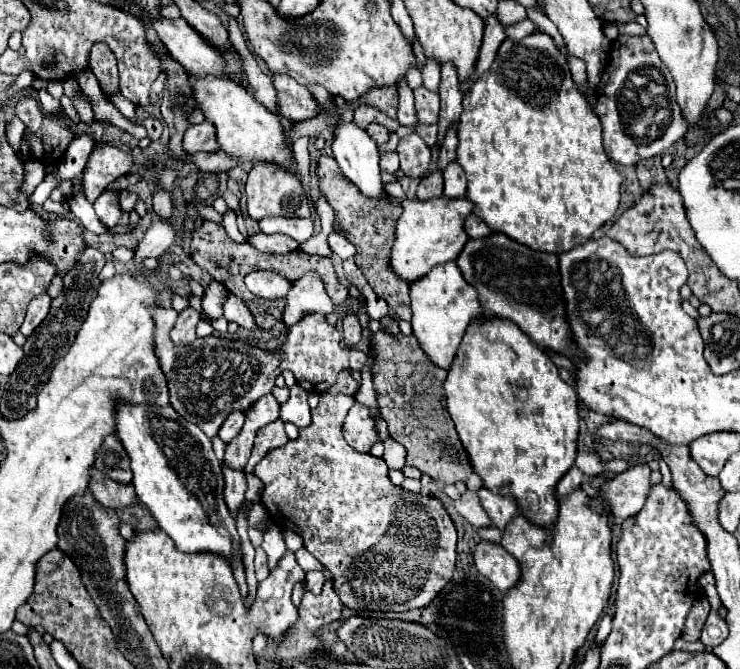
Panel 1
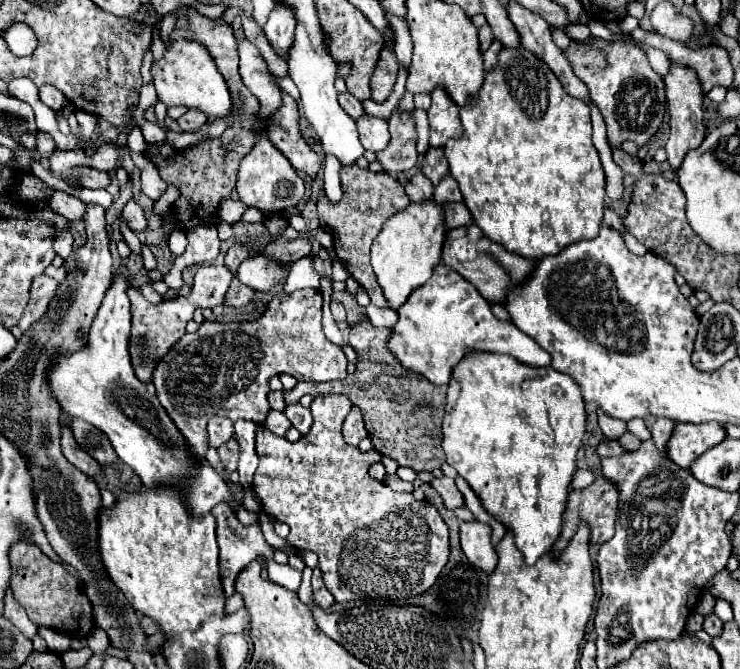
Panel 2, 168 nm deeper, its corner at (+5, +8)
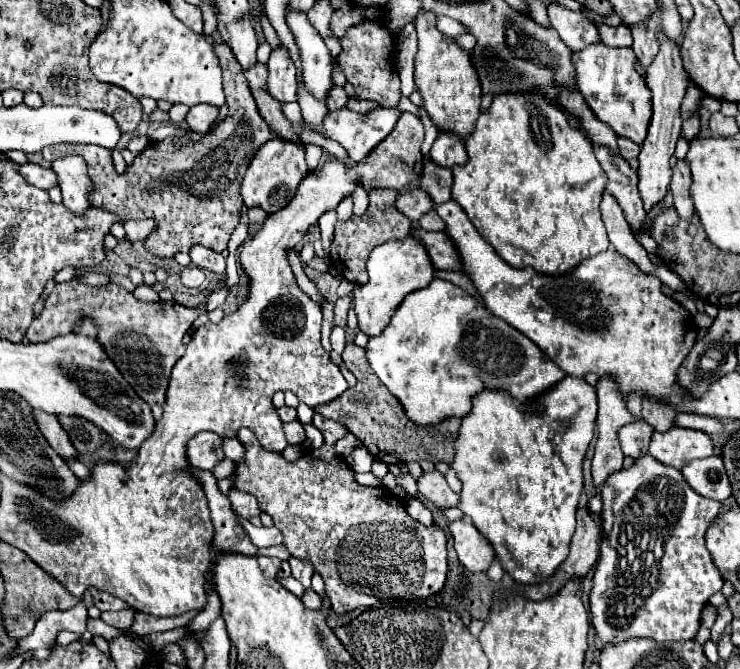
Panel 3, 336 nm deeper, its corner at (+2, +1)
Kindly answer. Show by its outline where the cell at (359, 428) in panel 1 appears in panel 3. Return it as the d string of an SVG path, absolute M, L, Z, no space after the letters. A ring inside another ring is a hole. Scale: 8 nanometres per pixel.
M348 432L342 440L338 440L336 442L336 452L338 452L338 456L342 456L342 458L348 458L356 448L360 448L362 446L362 442L352 434L352 432Z

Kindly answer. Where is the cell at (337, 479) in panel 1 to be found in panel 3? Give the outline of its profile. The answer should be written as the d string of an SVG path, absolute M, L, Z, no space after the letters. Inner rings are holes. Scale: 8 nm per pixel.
M314 414L312 424L322 432L324 444L316 452L304 452L298 460L290 462L278 452L270 452L258 444L258 438L240 428L238 438L246 446L246 462L236 466L236 488L250 492L258 498L260 510L270 514L274 526L284 534L284 546L294 558L308 560L322 576L326 594L336 614L346 614L354 608L378 608L390 606L400 598L428 598L442 590L446 580L446 534L440 526L424 526L414 520L406 504L384 488L370 490L354 480L354 470L334 452L334 444L346 436L348 428L320 414Z

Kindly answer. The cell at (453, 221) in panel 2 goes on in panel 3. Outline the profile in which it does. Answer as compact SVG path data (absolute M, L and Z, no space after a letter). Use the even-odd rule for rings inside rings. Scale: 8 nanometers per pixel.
M434 210L426 212L426 216L422 216L422 218L418 220L418 226L420 226L420 228L424 226L424 230L446 230L444 220L442 220Z

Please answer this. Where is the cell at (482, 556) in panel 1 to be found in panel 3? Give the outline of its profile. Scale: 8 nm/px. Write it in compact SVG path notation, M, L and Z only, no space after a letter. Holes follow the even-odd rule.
M462 518L458 522L450 522L450 530L454 536L454 548L458 560L470 572L486 572L494 560L494 548L490 548L490 540L470 524L470 518Z

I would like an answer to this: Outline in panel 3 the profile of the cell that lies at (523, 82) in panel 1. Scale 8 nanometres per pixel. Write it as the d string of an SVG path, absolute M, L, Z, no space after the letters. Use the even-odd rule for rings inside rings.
M532 90L494 96L490 108L480 114L474 132L464 138L464 144L468 162L452 168L452 198L510 266L532 266L542 274L558 276L610 246L600 216L606 174L594 156L592 142L586 132L574 128L568 122L568 114L558 104L550 102L550 98L542 96L542 92Z

